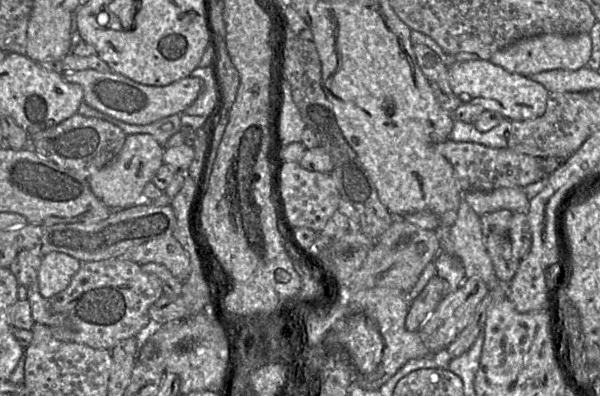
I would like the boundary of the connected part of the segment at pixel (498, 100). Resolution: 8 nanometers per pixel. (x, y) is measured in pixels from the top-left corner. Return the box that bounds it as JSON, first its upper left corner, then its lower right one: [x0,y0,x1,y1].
[448,60,550,121]

